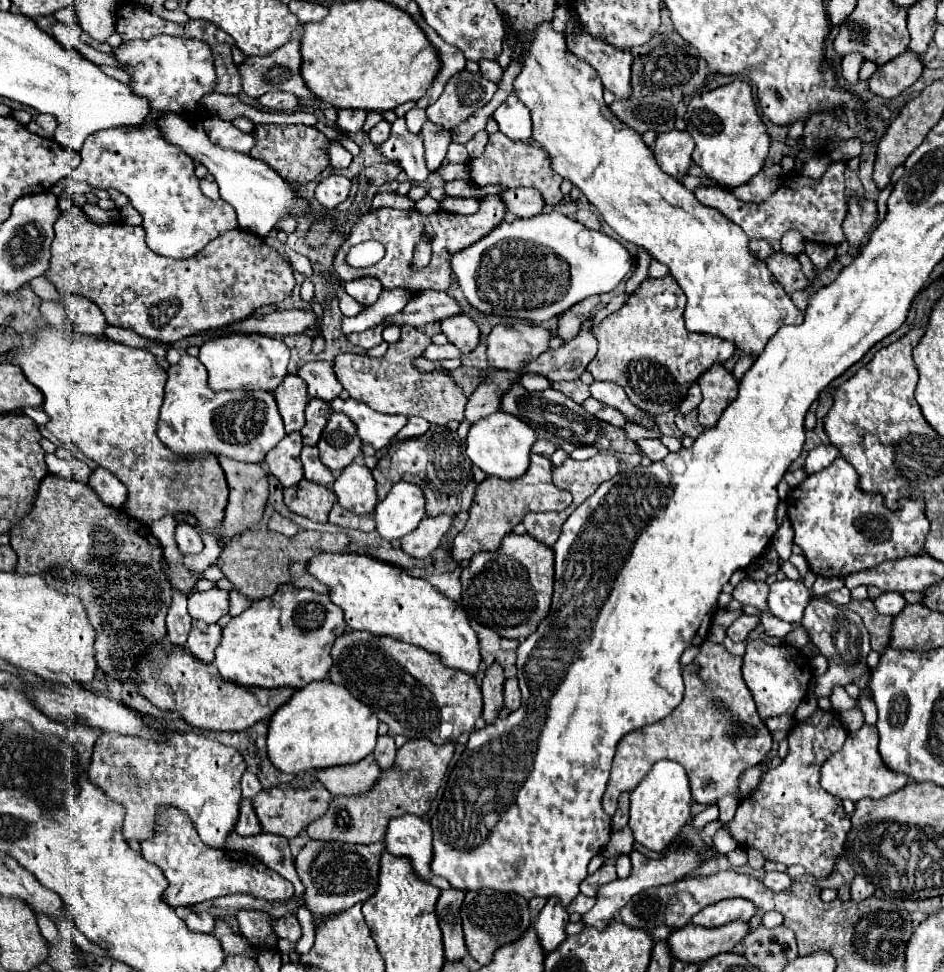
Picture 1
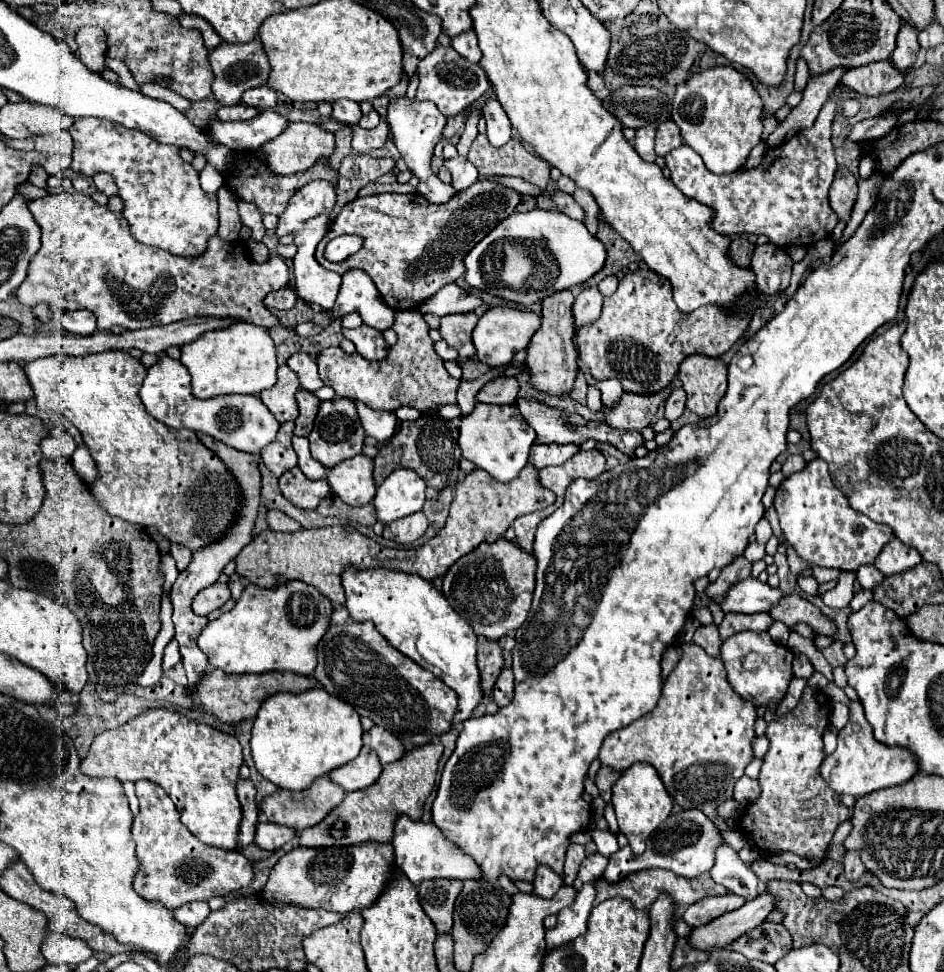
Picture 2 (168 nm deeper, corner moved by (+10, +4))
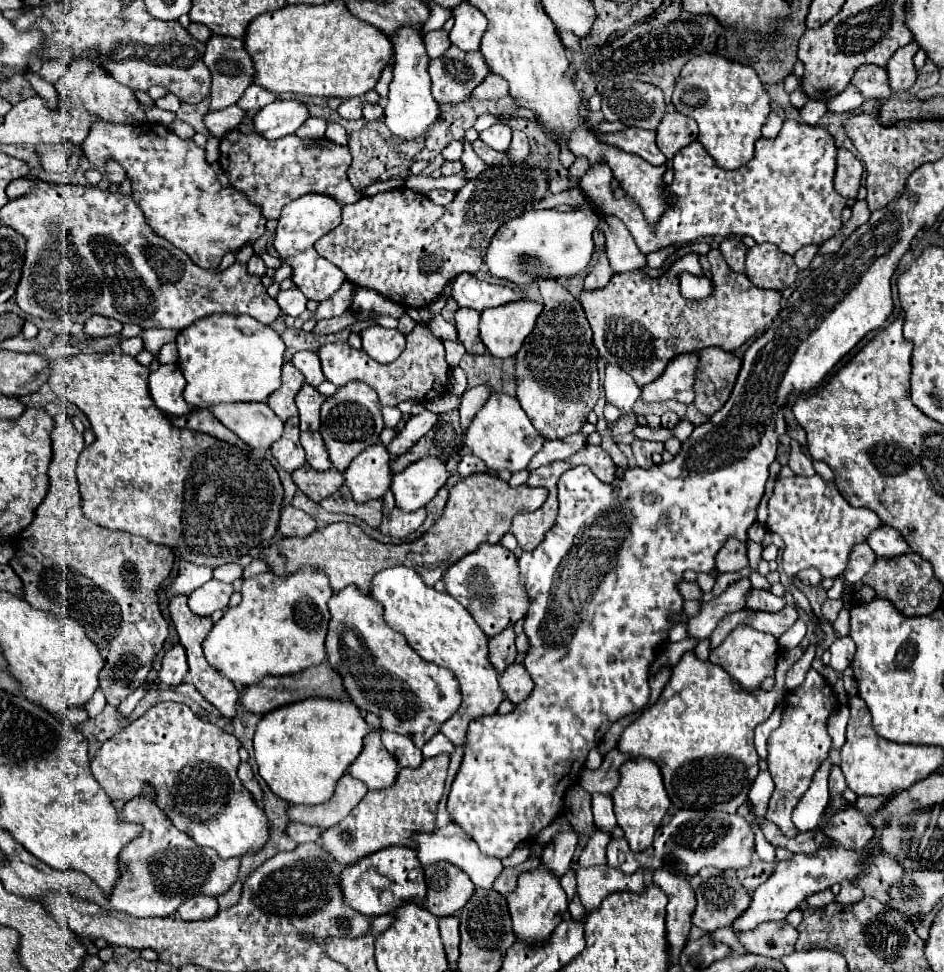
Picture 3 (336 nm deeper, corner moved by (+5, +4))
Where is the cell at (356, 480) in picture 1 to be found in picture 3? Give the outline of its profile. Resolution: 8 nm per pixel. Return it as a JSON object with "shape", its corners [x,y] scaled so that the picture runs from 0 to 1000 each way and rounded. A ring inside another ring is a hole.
{"shape":[[[400,456],[383,464],[364,485],[364,493],[379,517],[407,511],[415,497],[411,462]]]}

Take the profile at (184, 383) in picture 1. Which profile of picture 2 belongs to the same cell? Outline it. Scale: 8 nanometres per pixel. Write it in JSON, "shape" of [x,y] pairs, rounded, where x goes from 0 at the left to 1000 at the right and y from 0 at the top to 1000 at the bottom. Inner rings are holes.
{"shape":[[[171,367],[162,378],[158,378],[147,408],[156,423],[177,439],[196,439],[207,445],[217,445],[260,466],[274,466],[291,452],[296,441],[293,431],[272,406],[232,406],[226,410],[209,410],[202,404],[200,382],[194,378],[192,371],[185,371],[181,367]]]}

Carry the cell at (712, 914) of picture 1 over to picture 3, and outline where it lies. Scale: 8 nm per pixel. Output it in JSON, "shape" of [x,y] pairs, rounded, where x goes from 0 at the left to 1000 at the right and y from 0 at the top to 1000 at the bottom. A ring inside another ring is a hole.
{"shape":[[[778,900],[752,902],[737,913],[737,937],[733,950],[748,960],[773,954],[794,931],[794,921]]]}

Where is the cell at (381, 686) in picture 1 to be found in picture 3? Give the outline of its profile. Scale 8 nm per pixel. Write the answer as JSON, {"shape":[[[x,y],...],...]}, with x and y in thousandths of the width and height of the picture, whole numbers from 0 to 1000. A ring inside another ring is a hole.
{"shape":[[[367,604],[362,608],[354,608],[347,620],[350,627],[350,643],[347,643],[347,655],[345,655],[345,672],[347,682],[354,690],[358,690],[364,699],[364,707],[371,715],[371,719],[386,727],[388,731],[400,734],[405,738],[405,748],[415,754],[430,756],[439,762],[441,769],[447,769],[451,762],[456,762],[468,748],[468,744],[481,736],[481,731],[487,725],[487,711],[485,701],[481,699],[479,690],[472,690],[472,686],[464,686],[460,682],[449,680],[432,662],[426,651],[413,647],[407,639],[407,624],[405,620],[392,616],[392,612],[386,612],[379,608],[379,604]]]}

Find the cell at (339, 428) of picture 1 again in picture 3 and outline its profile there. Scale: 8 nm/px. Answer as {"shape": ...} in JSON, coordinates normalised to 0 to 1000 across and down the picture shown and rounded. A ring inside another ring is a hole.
{"shape":[[[383,392],[367,394],[352,408],[347,408],[341,417],[339,445],[345,454],[350,474],[354,480],[358,480],[358,485],[364,485],[371,478],[371,474],[377,468],[381,468],[381,464],[386,464],[392,458],[398,458],[403,454],[405,441],[407,441],[407,435],[405,435],[400,406],[392,396]]]}

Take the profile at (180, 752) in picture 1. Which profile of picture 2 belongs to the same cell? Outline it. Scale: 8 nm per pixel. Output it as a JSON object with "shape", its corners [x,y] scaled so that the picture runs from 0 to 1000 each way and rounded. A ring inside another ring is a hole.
{"shape":[[[158,729],[137,744],[109,752],[96,764],[92,779],[86,783],[86,793],[94,799],[122,799],[126,803],[162,803],[175,812],[175,816],[183,822],[190,832],[192,847],[215,867],[232,873],[249,873],[253,845],[255,845],[255,828],[249,818],[249,806],[253,801],[253,789],[257,787],[255,766],[249,758],[238,756],[221,746],[200,742],[190,734],[181,734],[175,729]]]}

